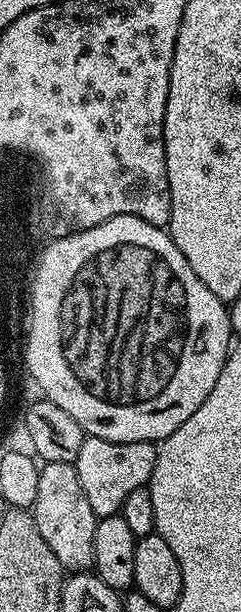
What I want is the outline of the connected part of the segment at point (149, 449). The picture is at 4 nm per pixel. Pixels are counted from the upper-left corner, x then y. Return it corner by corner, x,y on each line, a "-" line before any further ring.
93,435
85,437
82,449
78,449
76,472
82,484
82,493
86,493
86,501
90,501
90,509
94,509
97,519
105,519
119,512
120,506
134,493
134,489
147,487
154,473
156,460
156,443
130,441
129,443
111,443
102,437

